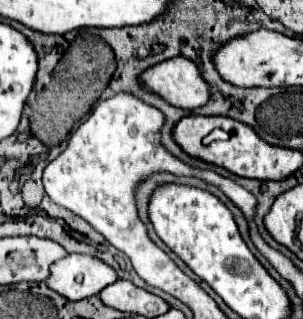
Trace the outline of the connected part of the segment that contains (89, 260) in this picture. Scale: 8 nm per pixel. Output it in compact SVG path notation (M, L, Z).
M67 254L49 268L45 284L67 300L83 300L99 294L117 280L117 272L99 258Z

